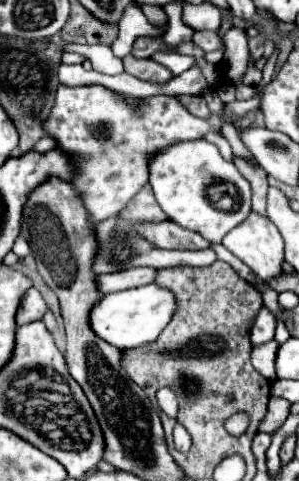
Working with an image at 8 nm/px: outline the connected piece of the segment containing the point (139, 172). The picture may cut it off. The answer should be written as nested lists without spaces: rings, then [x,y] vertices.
[[[59,85],[55,93],[55,107],[51,109],[51,115],[43,121],[43,129],[47,135],[51,135],[57,143],[57,149],[65,151],[71,157],[79,157],[79,171],[75,171],[71,183],[79,191],[79,197],[87,209],[87,219],[91,225],[117,215],[131,199],[141,191],[147,181],[147,165],[149,157],[167,147],[171,141],[183,141],[183,139],[199,139],[209,131],[221,129],[221,119],[217,115],[211,115],[211,119],[199,119],[193,117],[177,99],[167,95],[153,95],[147,99],[139,99],[139,103],[127,101],[121,93],[111,91],[103,85],[87,85],[87,87],[65,87]]]

